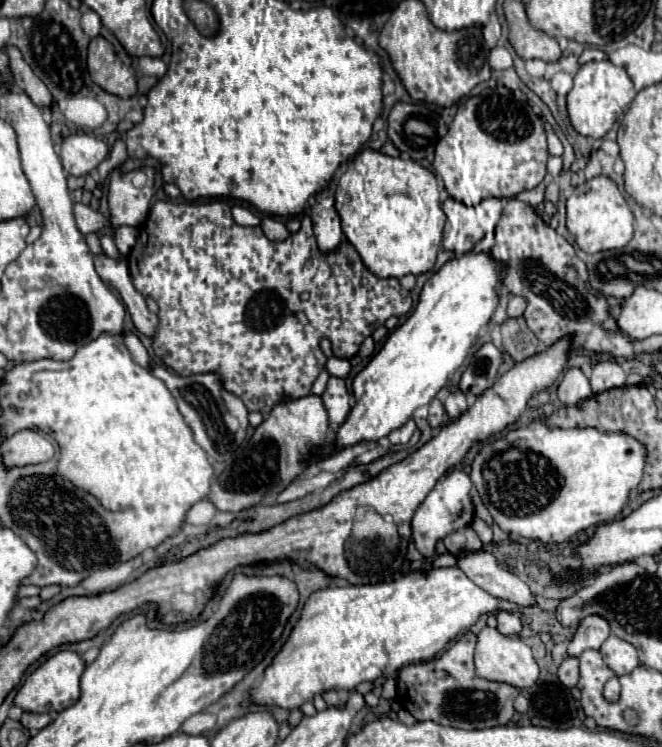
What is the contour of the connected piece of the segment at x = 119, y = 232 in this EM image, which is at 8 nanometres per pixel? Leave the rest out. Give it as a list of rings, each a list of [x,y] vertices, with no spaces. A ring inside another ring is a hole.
[[[129,226],[115,228],[115,244],[117,244],[117,250],[123,256],[127,256],[131,252],[131,248],[135,246],[135,240],[137,240],[137,230],[135,228],[129,228]]]

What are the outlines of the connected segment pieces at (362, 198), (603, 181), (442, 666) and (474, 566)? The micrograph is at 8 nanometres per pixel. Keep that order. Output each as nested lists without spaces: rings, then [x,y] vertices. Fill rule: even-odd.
[[[365,148],[355,156],[345,174],[337,182],[335,208],[341,216],[341,228],[345,238],[355,246],[363,264],[379,278],[403,278],[405,274],[423,274],[435,266],[435,258],[443,238],[445,214],[439,202],[439,184],[437,176],[413,160],[403,160],[401,156],[393,158],[383,152]]]
[[[595,176],[585,184],[573,188],[573,194],[567,198],[567,230],[575,238],[577,246],[587,254],[623,248],[623,244],[631,240],[633,214],[611,178]]]
[[[465,632],[455,644],[451,644],[439,660],[427,660],[409,664],[399,672],[397,678],[397,702],[411,712],[419,722],[433,720],[439,724],[475,730],[475,728],[493,728],[505,726],[515,710],[513,700],[517,698],[517,690],[509,684],[491,682],[475,676],[473,668],[473,648],[477,644],[477,636],[473,632]]]
[[[473,552],[465,554],[457,560],[457,566],[485,592],[499,600],[509,600],[519,606],[535,606],[535,596],[529,586],[511,574],[503,564],[495,560],[489,552]]]

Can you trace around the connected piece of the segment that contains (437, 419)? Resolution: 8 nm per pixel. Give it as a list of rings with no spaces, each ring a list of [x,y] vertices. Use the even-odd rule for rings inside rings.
[[[435,398],[429,406],[429,416],[427,416],[427,422],[431,426],[431,430],[439,430],[443,426],[443,420],[445,420],[445,408],[443,404]]]

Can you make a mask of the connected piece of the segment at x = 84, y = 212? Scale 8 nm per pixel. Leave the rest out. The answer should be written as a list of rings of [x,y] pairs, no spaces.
[[[81,202],[75,204],[75,220],[77,220],[77,228],[85,234],[99,232],[103,226],[109,226],[109,220],[101,212],[95,212]]]

